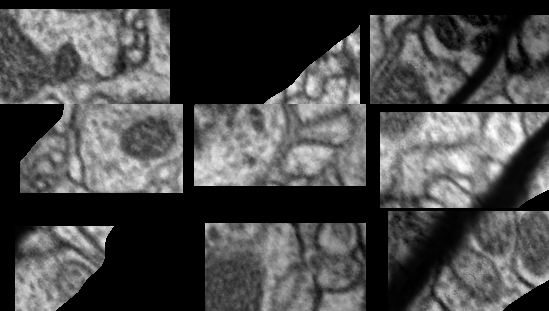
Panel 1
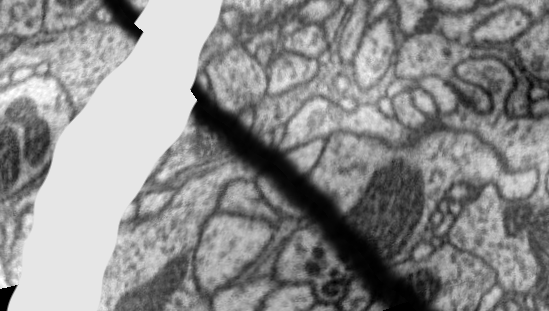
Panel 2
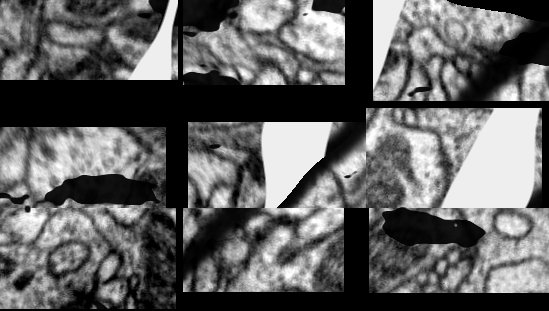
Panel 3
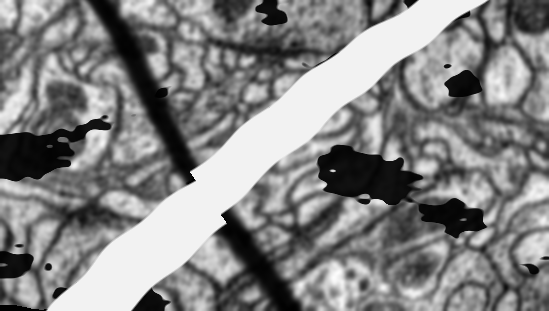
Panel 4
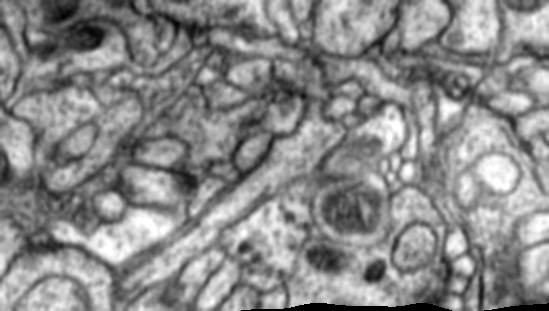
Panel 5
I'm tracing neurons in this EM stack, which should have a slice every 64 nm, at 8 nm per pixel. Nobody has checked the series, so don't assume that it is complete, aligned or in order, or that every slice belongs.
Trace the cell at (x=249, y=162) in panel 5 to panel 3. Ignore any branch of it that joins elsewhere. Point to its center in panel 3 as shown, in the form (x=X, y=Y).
(x=255, y=227)

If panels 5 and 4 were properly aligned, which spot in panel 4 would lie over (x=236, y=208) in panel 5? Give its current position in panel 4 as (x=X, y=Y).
(x=293, y=265)

